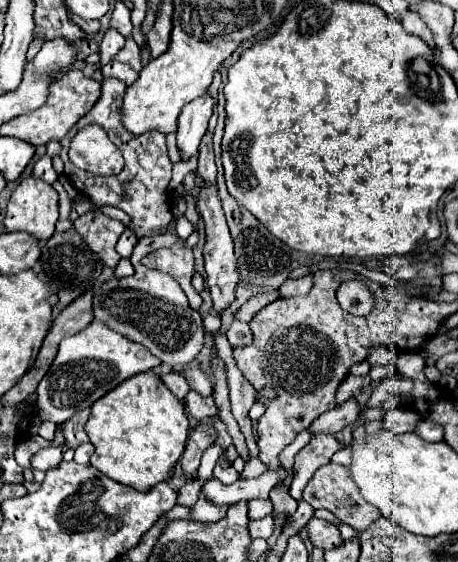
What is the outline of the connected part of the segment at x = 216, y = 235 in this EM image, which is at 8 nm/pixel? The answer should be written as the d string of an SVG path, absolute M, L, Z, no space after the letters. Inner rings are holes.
M203 187L201 195L199 195L199 211L205 219L205 231L207 231L207 243L205 243L205 271L207 271L207 279L205 285L211 291L211 299L213 299L213 309L215 313L221 317L223 311L235 301L235 287L239 281L239 273L237 273L237 263L235 263L235 255L233 255L233 239L229 235L229 227L225 223L225 215L221 211L221 203L217 199L217 187Z

